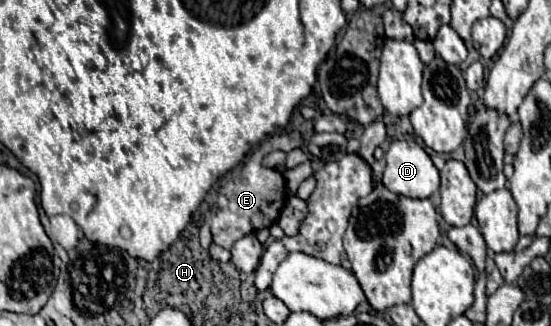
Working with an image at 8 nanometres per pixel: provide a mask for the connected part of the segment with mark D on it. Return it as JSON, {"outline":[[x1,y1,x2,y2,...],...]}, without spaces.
{"outline":[[395,141,385,153,385,159,387,159,387,167,383,173,383,185,389,191,411,199,429,199,439,189,439,173,433,161,415,141]]}

